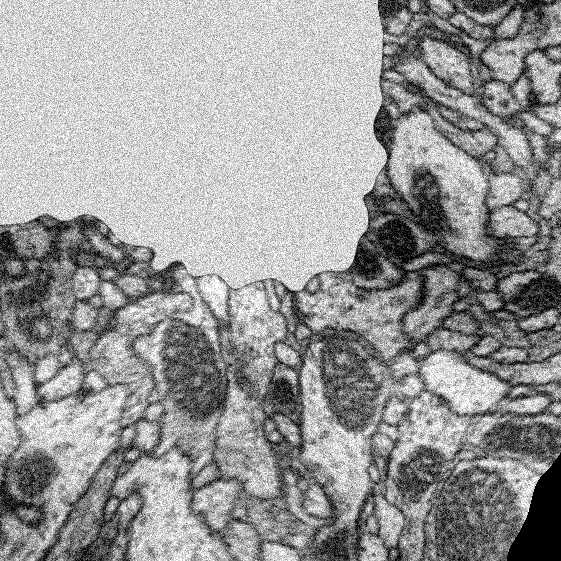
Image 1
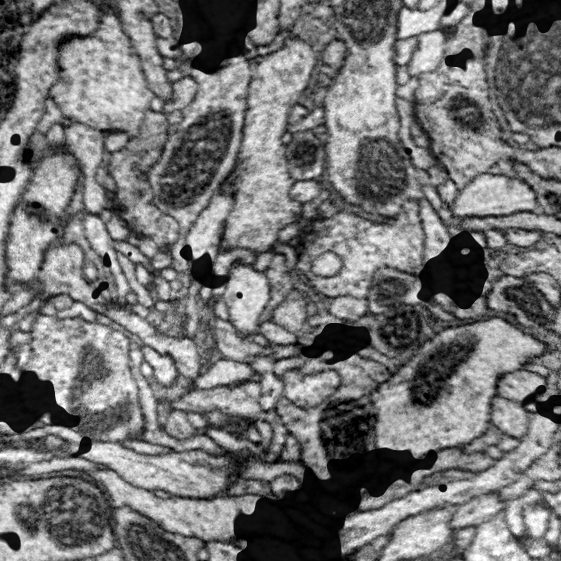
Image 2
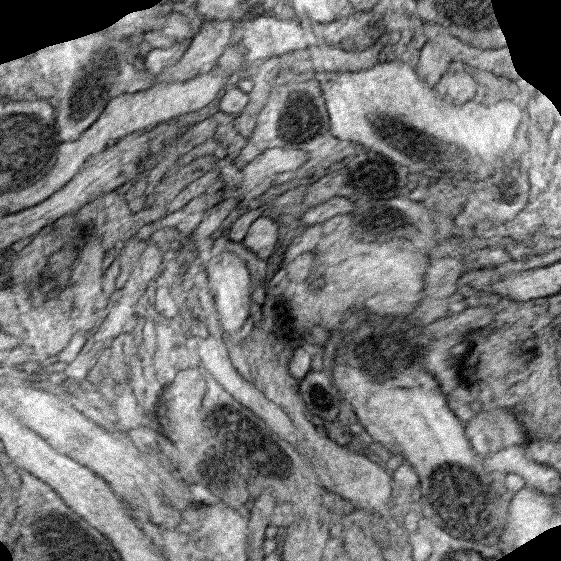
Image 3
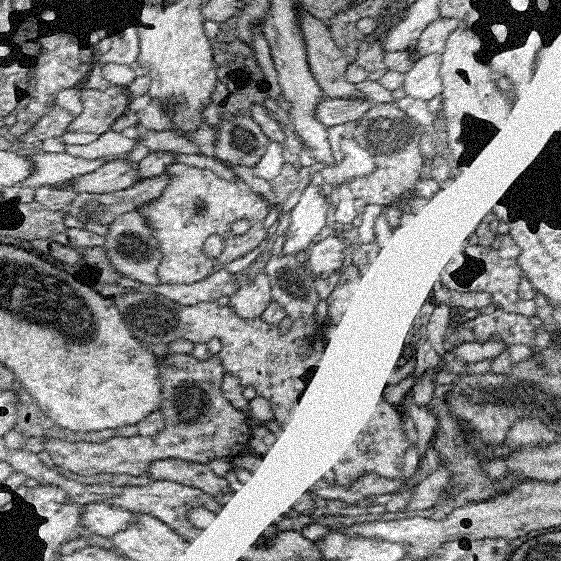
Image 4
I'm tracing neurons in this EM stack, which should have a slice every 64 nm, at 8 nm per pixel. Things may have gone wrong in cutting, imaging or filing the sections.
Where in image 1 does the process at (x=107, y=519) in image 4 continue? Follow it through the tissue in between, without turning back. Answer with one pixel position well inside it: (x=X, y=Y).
(x=497, y=97)

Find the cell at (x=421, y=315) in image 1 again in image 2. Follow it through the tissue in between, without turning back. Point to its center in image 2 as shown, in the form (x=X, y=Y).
(x=437, y=235)

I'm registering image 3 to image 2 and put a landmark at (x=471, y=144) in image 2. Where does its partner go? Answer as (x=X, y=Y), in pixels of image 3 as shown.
(x=520, y=327)

